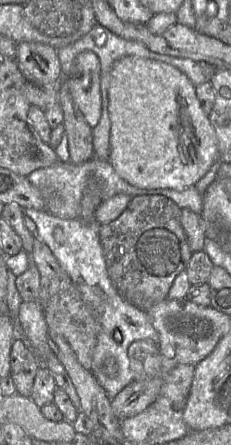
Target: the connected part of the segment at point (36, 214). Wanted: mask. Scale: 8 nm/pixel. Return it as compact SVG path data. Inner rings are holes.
M24 208L24 211L37 226L35 236L50 248L62 269L79 290L83 301L93 310L98 319L99 334L93 353L91 372L108 398L112 400L123 388L134 381L127 352L130 344L145 339L159 344L158 333L146 311L126 302L113 286L108 276L100 243L100 223L95 219L91 221L62 219L46 210ZM107 357L114 357L118 363L118 372L115 376L109 377L102 372L102 363Z

